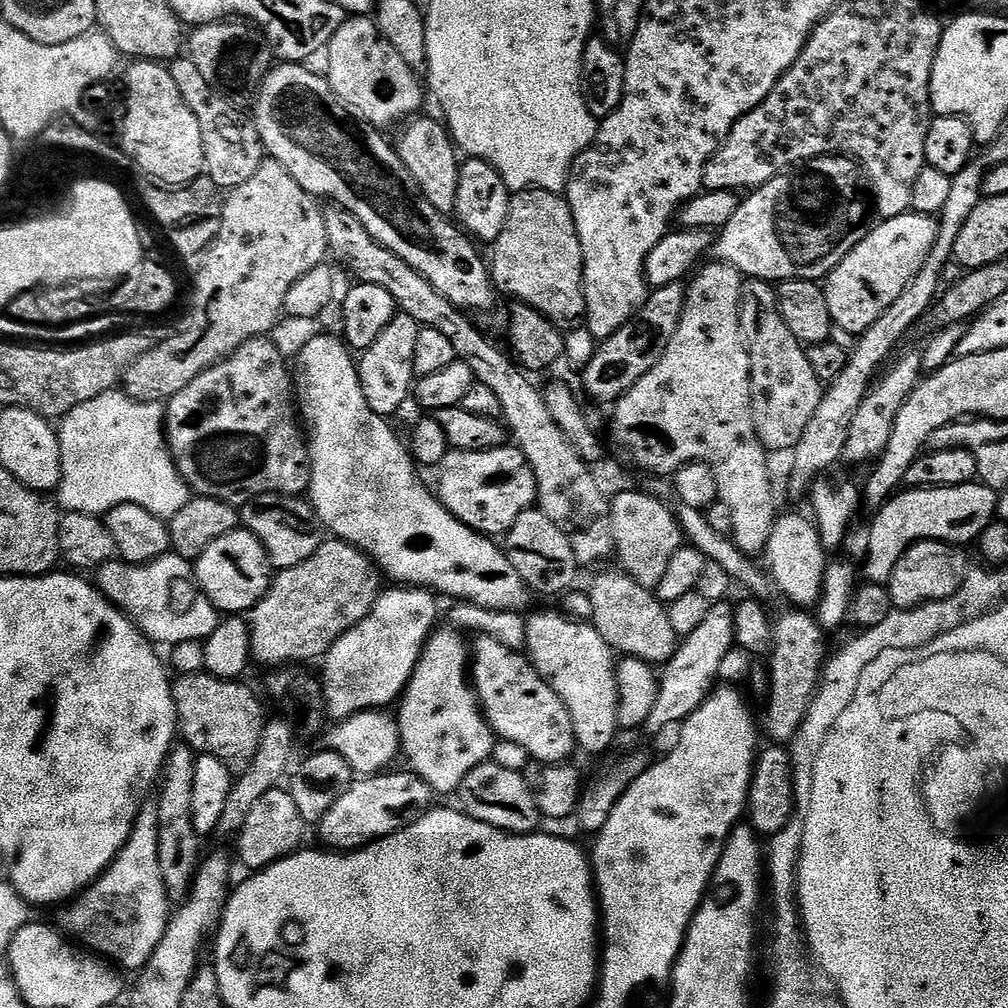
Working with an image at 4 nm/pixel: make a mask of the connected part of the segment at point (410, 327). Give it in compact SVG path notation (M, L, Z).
M397 314L384 330L374 338L374 342L366 351L359 353L358 367L360 369L360 385L366 398L366 406L374 410L374 414L385 418L392 415L403 406L414 392L414 345L418 342L421 324L414 318Z

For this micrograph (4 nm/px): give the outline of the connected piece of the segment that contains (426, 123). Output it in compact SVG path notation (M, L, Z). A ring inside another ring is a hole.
M412 118L403 125L404 133L394 147L399 152L406 170L416 179L416 185L422 194L434 206L434 210L445 214L455 213L456 191L458 190L458 149L445 125L439 119L420 120ZM440 123L440 124L439 124Z

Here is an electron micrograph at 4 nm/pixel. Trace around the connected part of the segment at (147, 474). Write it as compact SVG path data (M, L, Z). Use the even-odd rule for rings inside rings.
M123 390L103 392L98 394L98 398L90 398L90 402L82 402L78 406L74 406L74 410L67 412L59 421L58 435L60 437L60 453L62 454L62 478L58 489L58 504L64 512L81 512L82 514L103 517L114 506L133 504L134 506L142 506L142 510L150 510L150 514L155 516L171 518L174 514L178 514L178 510L182 510L182 506L186 506L186 502L190 499L188 483L180 476L179 470L176 469L176 463L172 460L172 451L168 449L166 412L160 404L138 402L134 398L130 398Z

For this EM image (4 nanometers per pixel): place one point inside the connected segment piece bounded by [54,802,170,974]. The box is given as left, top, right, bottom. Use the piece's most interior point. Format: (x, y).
(121, 917)

